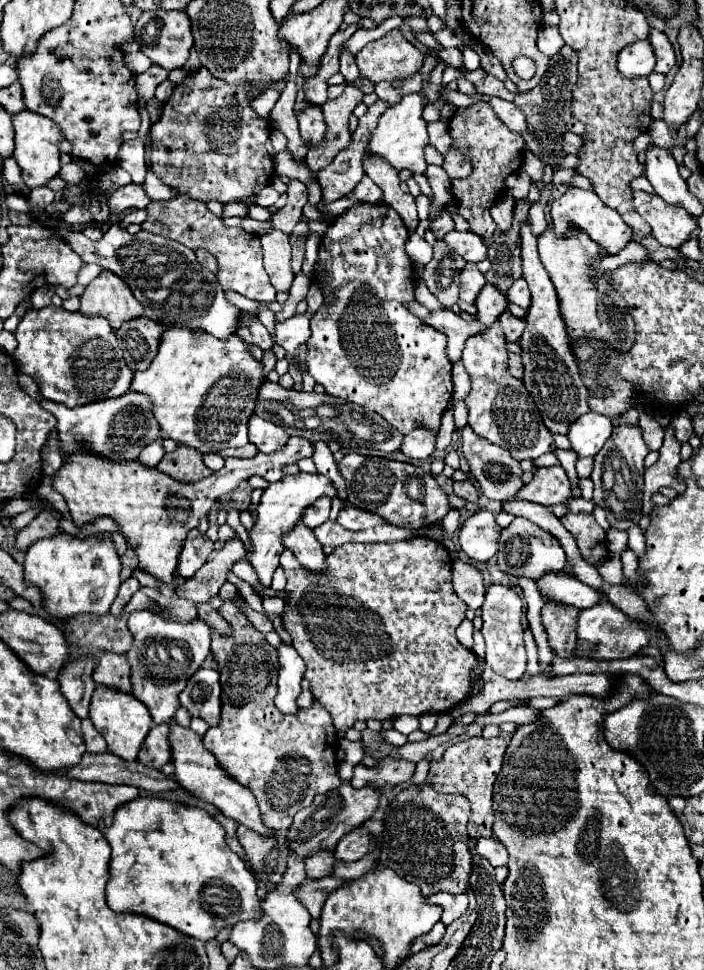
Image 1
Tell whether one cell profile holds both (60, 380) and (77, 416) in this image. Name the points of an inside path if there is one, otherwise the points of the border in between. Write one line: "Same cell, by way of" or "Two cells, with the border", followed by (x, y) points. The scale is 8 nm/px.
Two cells, with the border (20, 373), (33, 376), (38, 384), (40, 393), (46, 399), (71, 408), (87, 405), (92, 401), (121, 397), (130, 390)

